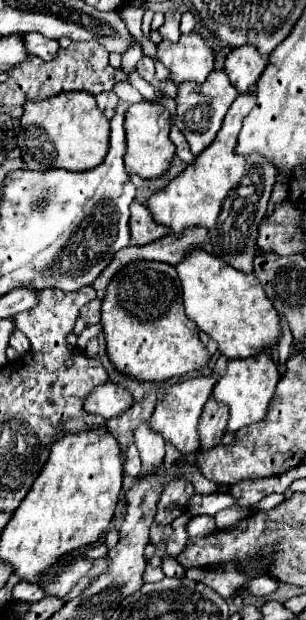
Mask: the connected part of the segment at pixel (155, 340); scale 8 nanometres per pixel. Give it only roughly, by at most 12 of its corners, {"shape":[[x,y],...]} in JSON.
{"shape":[[121,269],[101,325],[113,367],[163,383],[211,355],[177,269]]}

